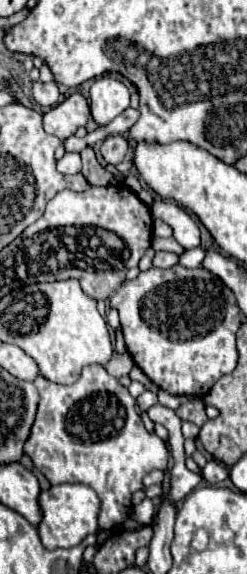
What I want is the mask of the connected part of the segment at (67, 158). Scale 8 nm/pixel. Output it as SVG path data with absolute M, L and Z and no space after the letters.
M66 152L58 160L58 170L62 174L78 174L80 172L80 154L78 152Z

